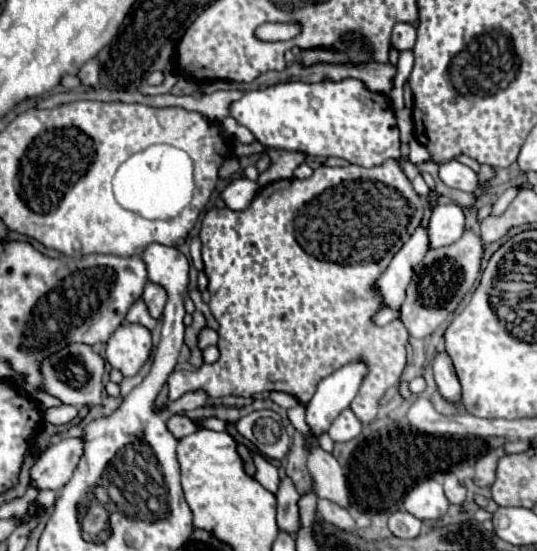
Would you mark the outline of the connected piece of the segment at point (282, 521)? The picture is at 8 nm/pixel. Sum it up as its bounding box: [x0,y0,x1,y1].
[277,478,299,534]

